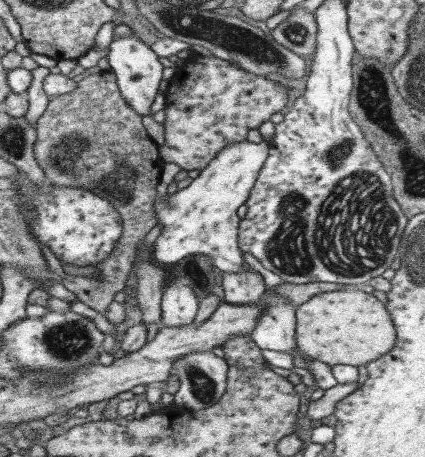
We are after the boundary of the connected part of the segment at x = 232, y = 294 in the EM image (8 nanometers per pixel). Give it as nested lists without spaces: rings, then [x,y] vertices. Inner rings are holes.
[[[249,267],[241,273],[223,273],[222,287],[225,302],[233,305],[253,305],[262,297],[267,286],[262,275]]]

